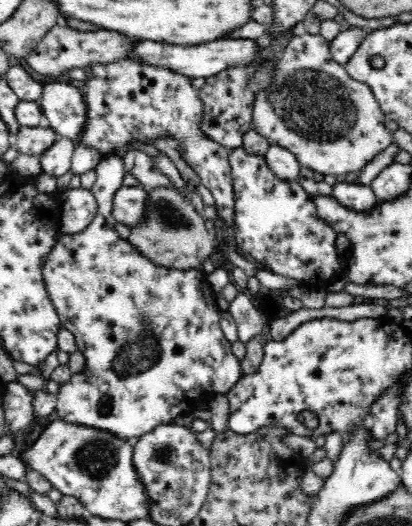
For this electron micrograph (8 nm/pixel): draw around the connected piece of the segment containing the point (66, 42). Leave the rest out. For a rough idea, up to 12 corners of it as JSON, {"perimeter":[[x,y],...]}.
{"perimeter":[[54,25],[25,59],[56,78],[122,60],[138,43],[116,30]]}

